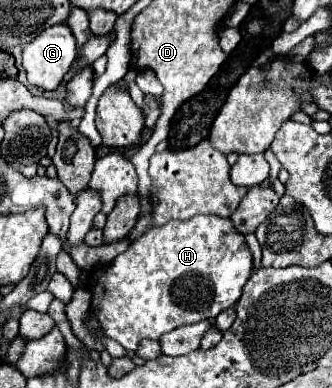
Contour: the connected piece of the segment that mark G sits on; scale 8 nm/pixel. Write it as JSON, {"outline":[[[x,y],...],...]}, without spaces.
{"outline":[[[67,25],[45,29],[23,49],[23,67],[27,81],[45,91],[55,91],[77,57],[75,37]]]}

